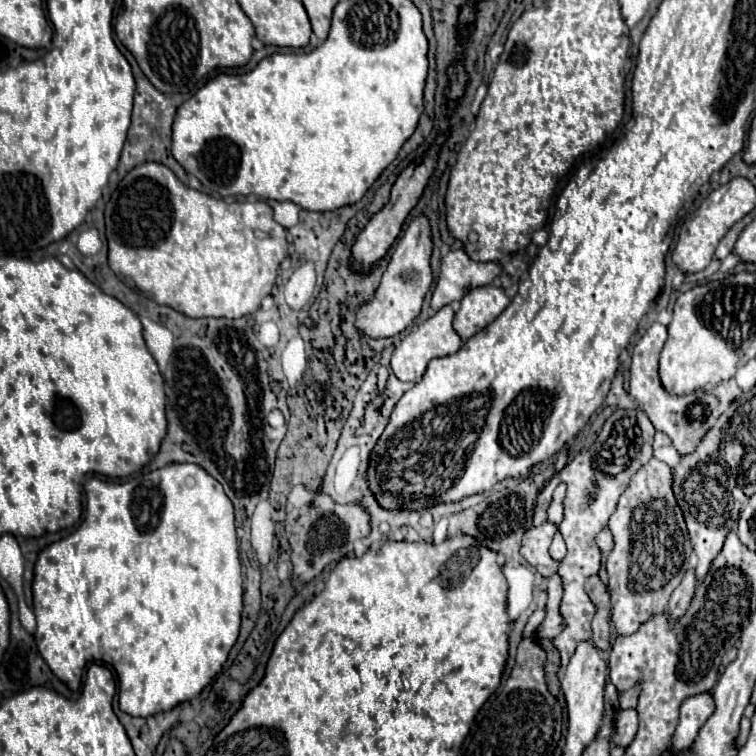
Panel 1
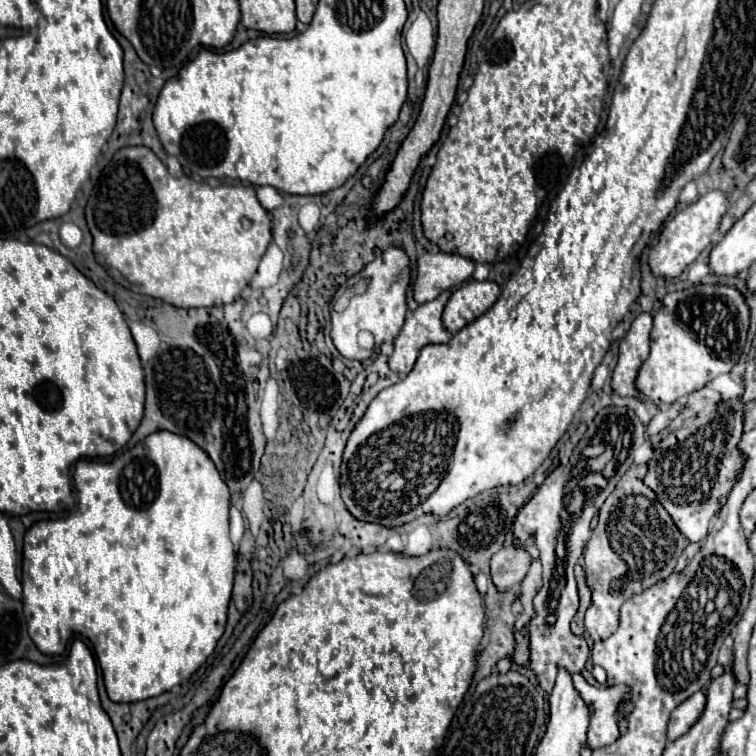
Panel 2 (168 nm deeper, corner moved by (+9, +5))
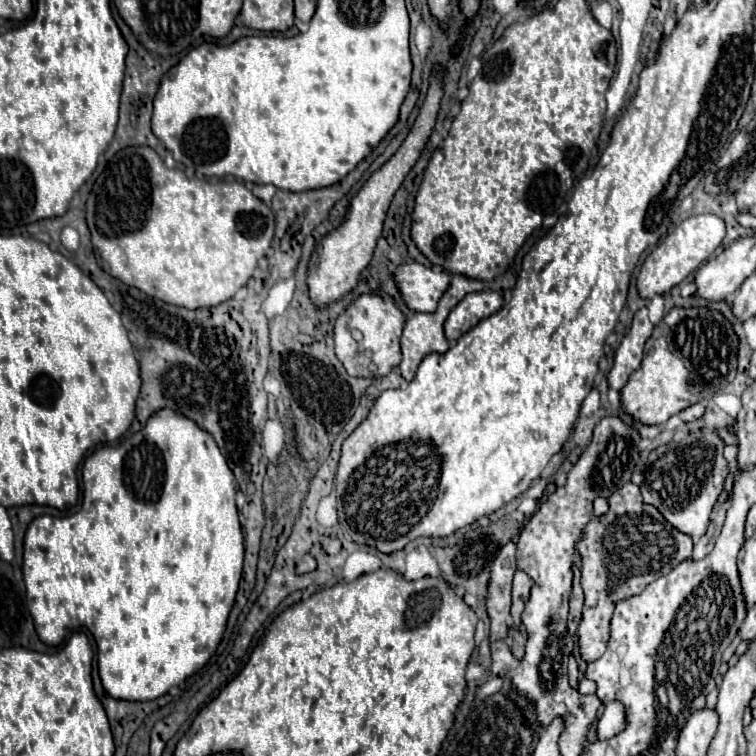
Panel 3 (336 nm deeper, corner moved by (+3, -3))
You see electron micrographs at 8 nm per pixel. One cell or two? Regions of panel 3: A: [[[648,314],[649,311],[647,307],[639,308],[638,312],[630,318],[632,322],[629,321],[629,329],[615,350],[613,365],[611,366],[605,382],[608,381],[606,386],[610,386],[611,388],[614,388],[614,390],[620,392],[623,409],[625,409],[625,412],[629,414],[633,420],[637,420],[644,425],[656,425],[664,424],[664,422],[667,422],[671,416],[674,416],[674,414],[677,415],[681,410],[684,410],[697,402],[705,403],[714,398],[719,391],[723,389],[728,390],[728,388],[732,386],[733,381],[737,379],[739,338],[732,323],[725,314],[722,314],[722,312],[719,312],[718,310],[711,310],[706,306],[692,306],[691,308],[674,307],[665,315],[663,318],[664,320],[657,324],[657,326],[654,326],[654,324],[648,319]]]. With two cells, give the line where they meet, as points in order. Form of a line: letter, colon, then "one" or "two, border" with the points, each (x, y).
A: two, border (655, 326), (645, 342), (639, 368), (618, 390)

